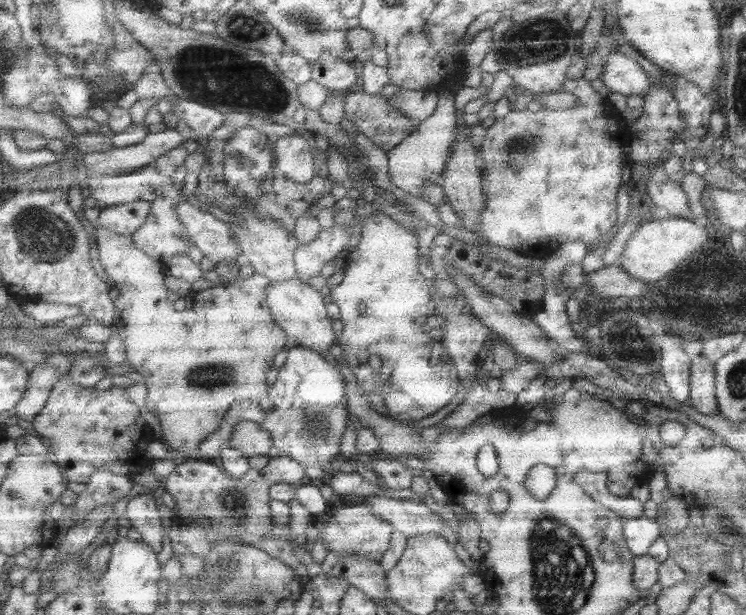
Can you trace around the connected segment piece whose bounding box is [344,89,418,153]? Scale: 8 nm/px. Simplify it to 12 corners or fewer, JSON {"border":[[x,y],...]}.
{"border":[[359,89],[344,94],[345,118],[383,151],[418,122],[387,98]]}

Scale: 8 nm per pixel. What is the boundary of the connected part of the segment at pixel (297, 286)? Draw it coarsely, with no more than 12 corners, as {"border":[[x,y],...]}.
{"border":[[300,278],[270,285],[289,338],[318,354],[336,340],[322,294]]}

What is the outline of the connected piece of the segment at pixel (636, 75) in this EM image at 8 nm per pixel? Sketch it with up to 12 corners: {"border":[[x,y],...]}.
{"border":[[619,51],[600,78],[611,93],[644,98],[652,82]]}

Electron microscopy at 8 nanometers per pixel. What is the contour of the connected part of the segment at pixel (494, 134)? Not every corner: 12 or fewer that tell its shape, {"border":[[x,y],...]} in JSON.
{"border":[[511,110],[477,149],[489,244],[547,256],[617,222],[621,121]]}

